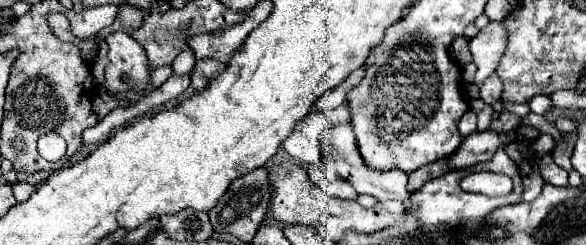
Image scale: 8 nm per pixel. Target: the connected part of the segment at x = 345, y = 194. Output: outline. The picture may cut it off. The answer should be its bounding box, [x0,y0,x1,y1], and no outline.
[330,178,358,200]

